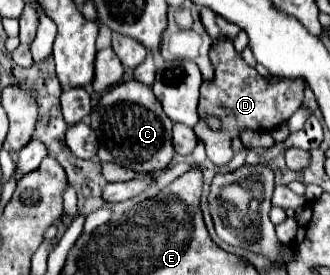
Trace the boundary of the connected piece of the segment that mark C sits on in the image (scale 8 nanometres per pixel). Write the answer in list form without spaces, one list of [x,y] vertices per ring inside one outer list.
[[[136,79],[122,81],[100,97],[100,105],[90,117],[92,129],[98,135],[98,159],[102,163],[110,161],[136,173],[148,173],[160,171],[172,161],[172,121],[164,115],[160,101],[148,85],[140,85]]]

